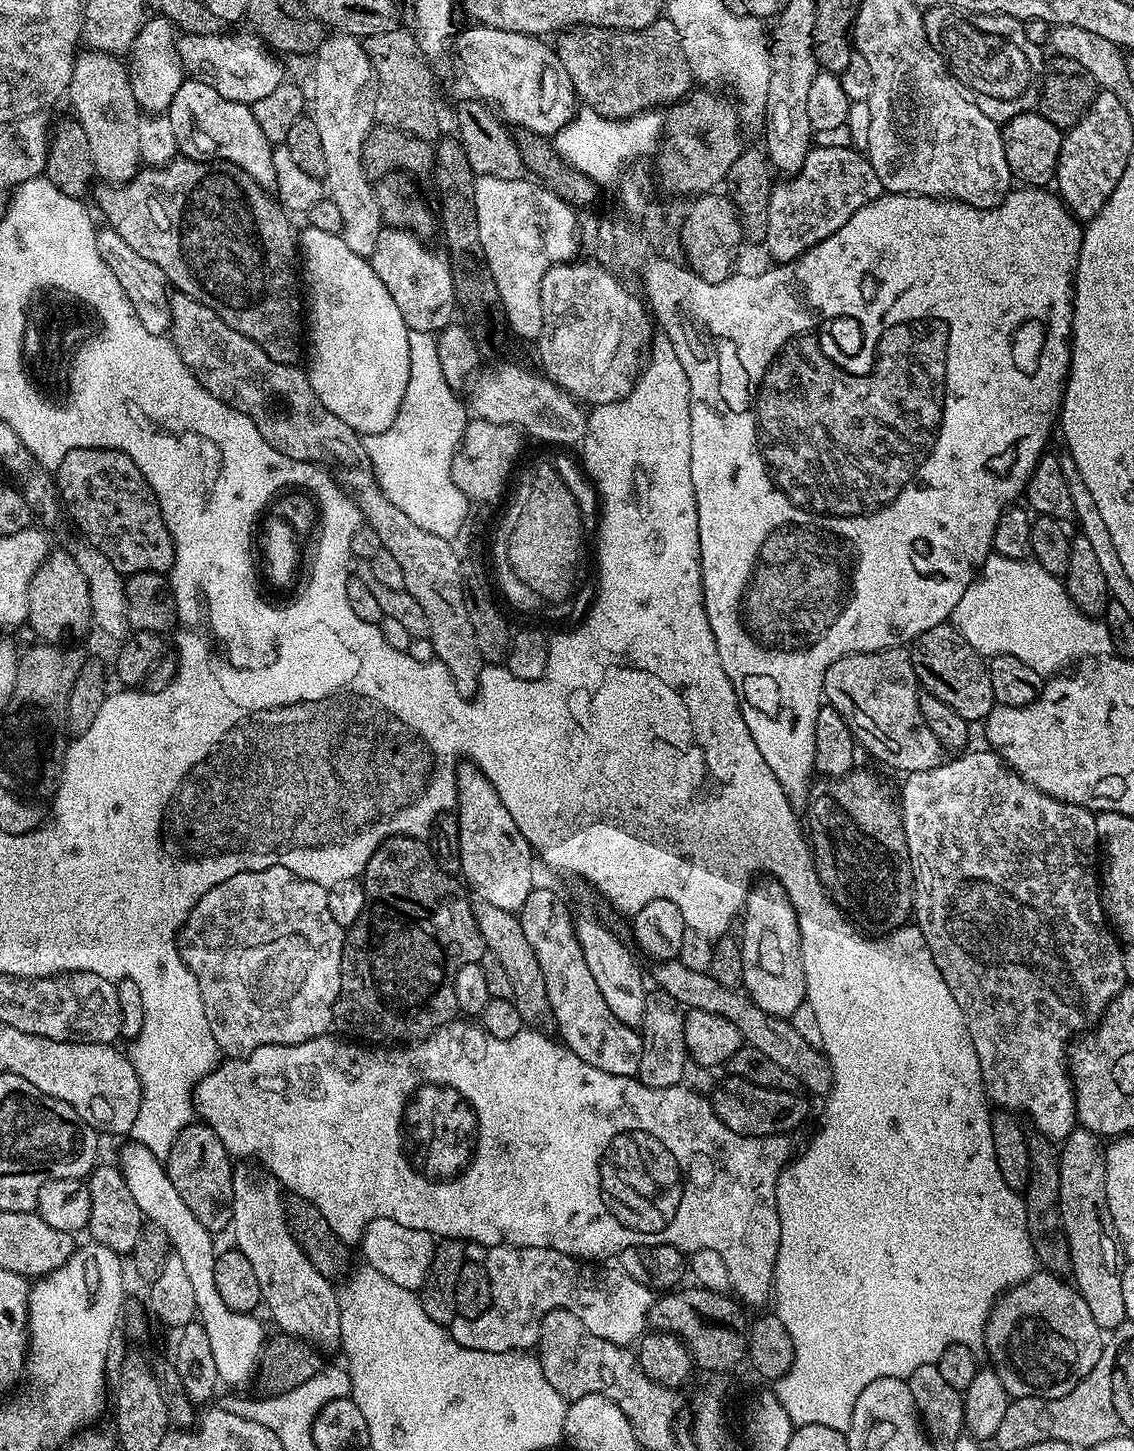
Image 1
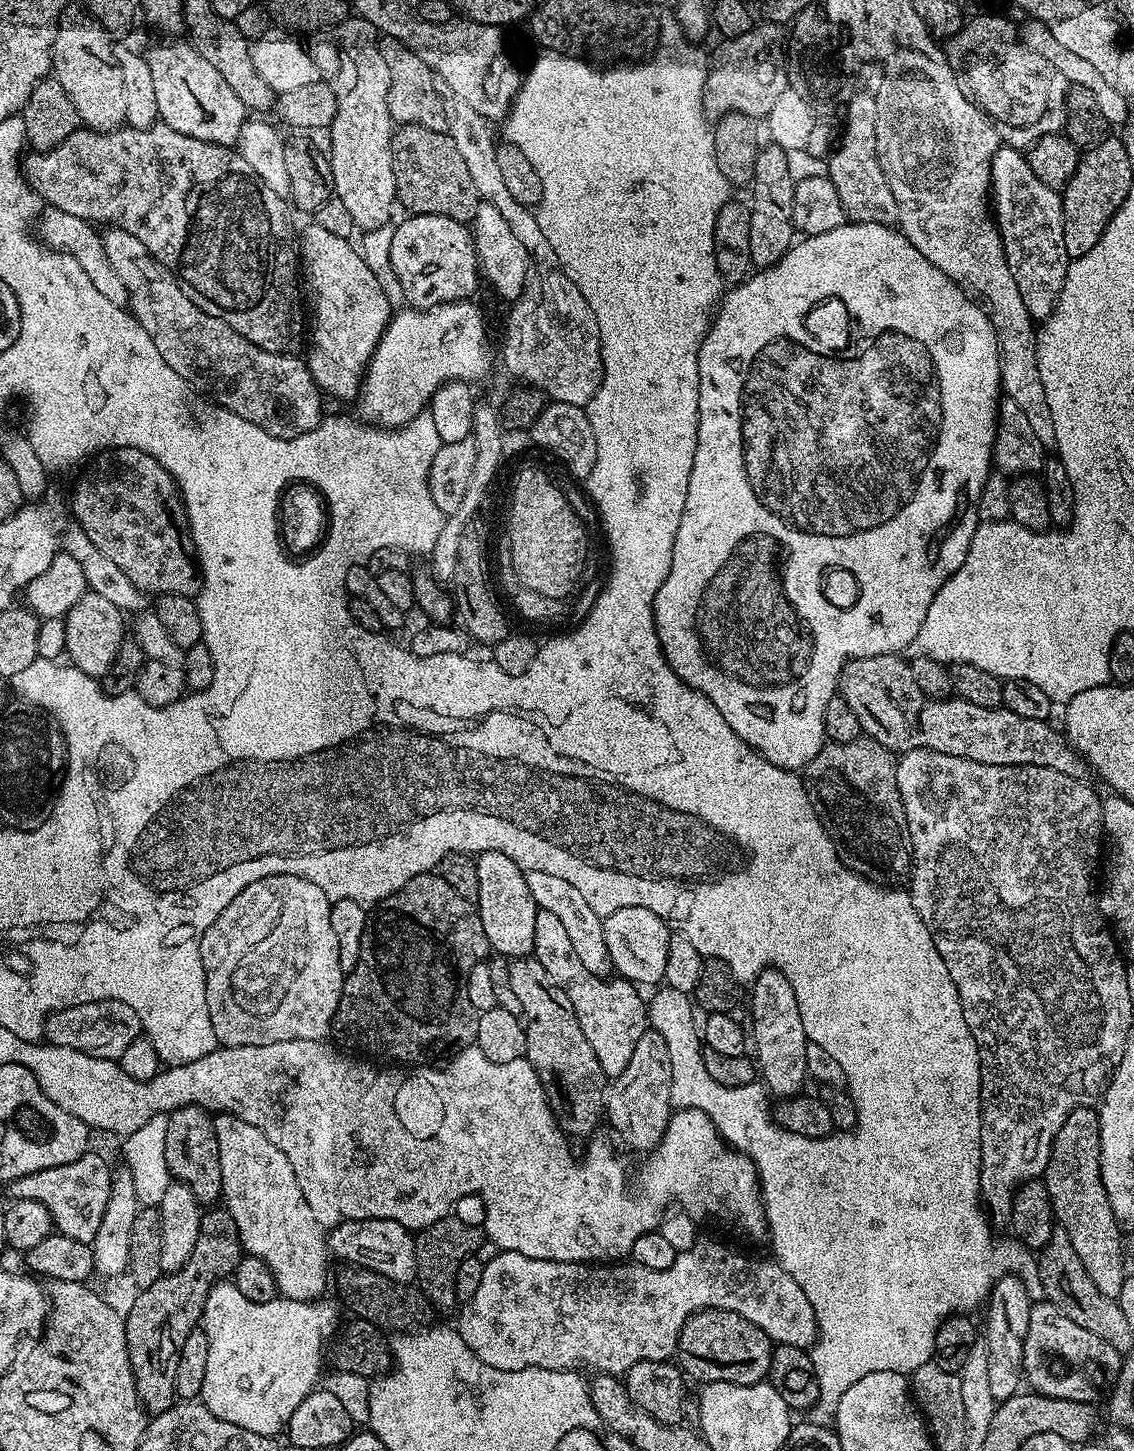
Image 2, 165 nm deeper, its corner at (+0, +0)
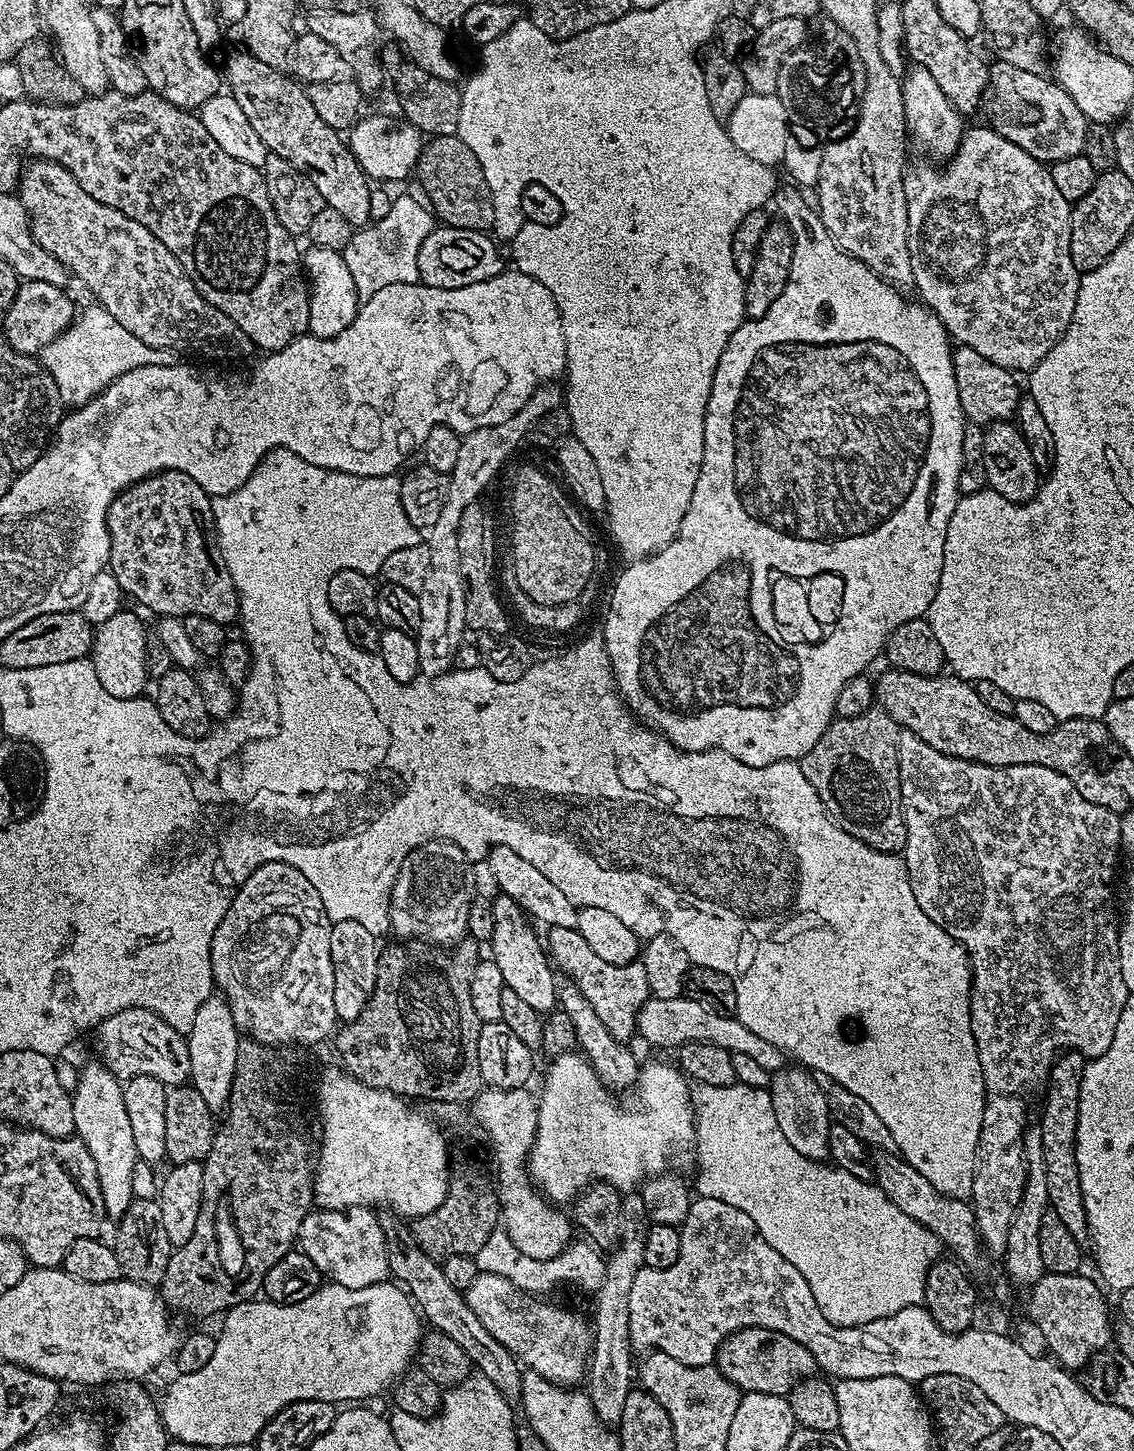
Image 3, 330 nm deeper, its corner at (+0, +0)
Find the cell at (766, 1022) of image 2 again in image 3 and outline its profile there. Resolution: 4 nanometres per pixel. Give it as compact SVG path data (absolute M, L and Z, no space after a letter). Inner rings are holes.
M785 1066L778 1069L777 1072L771 1073L770 1091L772 1094L772 1113L774 1118L778 1118L778 1130L782 1130L782 1134L786 1137L786 1142L790 1142L790 1146L794 1146L794 1150L798 1150L798 1154L802 1154L811 1160L821 1162L829 1159L828 1151L828 1134L830 1126L833 1124L832 1114L828 1111L828 1094L822 1087L821 1081L809 1069L803 1066Z

